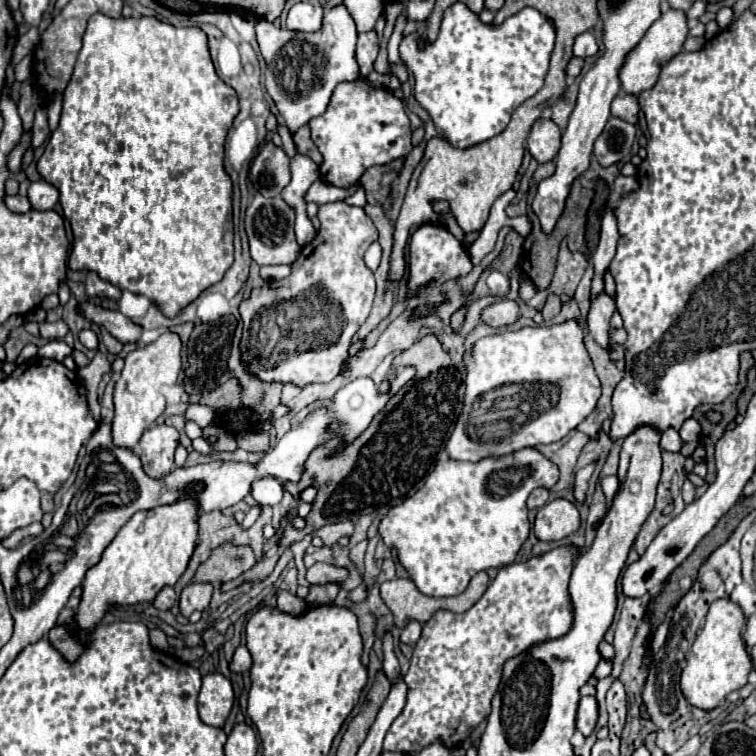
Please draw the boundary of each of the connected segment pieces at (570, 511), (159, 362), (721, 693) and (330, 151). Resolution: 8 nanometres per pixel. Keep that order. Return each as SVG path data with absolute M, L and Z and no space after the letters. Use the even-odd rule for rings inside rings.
M553 499L537 511L533 533L539 541L561 541L579 529L579 511L567 499Z
M165 331L157 341L137 347L125 357L121 379L115 385L115 417L113 417L113 441L115 445L135 447L143 431L155 423L165 411L165 391L177 383L181 371L181 337L173 331Z
M719 599L709 607L705 625L689 651L687 665L681 673L681 691L691 705L711 711L723 705L731 691L745 687L751 671L751 655L747 653L747 645L743 645L745 621L741 607L731 599Z
M357 77L355 81L339 83L335 87L335 93L331 95L327 111L319 117L313 117L309 121L309 127L311 127L311 139L323 155L323 163L319 167L321 177L327 179L335 187L349 187L363 175L363 171L367 167L391 163L397 157L409 155L413 149L411 147L411 125L409 125L409 117L405 115L403 101L399 97L395 97L389 89L371 87L365 77Z

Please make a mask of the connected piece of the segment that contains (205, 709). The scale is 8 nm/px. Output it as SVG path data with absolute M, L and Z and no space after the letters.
M209 673L203 677L199 693L199 717L211 727L223 727L233 707L233 687L221 673Z

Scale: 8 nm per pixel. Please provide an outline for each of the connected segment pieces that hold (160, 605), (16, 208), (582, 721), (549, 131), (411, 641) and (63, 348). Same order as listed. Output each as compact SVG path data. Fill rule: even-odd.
M163 587L163 589L157 593L155 601L153 601L153 605L155 605L159 611L171 609L173 603L175 603L175 591L173 591L173 587Z
M7 195L7 197L5 197L5 203L7 203L9 211L13 211L13 213L17 213L17 215L31 211L29 199L27 199L27 197L21 197L21 195Z
M581 697L579 709L577 709L577 731L581 731L585 737L591 735L597 723L597 701L595 697Z
M537 119L529 131L527 147L537 163L551 161L561 147L561 129L551 119Z
M411 621L411 623L403 629L403 633L401 633L401 641L407 643L407 645L415 645L419 637L421 637L421 623L419 623L419 621Z
M53 340L38 349L38 356L62 362L66 356L71 355L72 349L60 340Z

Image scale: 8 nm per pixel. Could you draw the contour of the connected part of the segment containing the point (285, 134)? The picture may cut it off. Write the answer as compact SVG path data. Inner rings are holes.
M278 125L277 132L281 137L283 150L289 158L292 158L296 154L296 148L288 128L286 126Z

